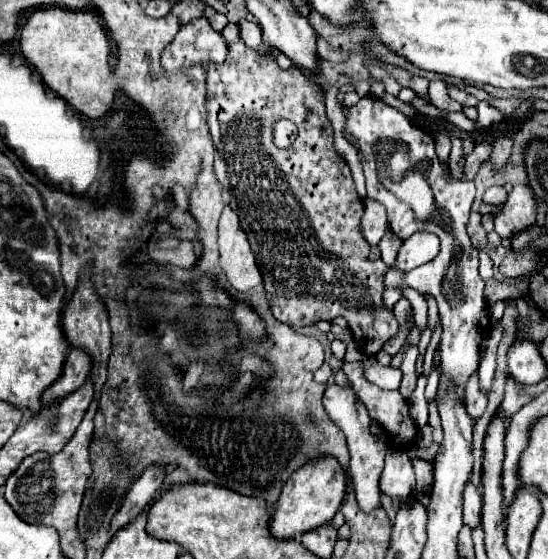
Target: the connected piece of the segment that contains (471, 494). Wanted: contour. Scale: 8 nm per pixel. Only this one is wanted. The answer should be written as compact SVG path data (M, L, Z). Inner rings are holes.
M468 481L468 485L464 485L464 523L472 523L472 527L476 527L476 523L480 521L480 491L474 487L472 481Z

